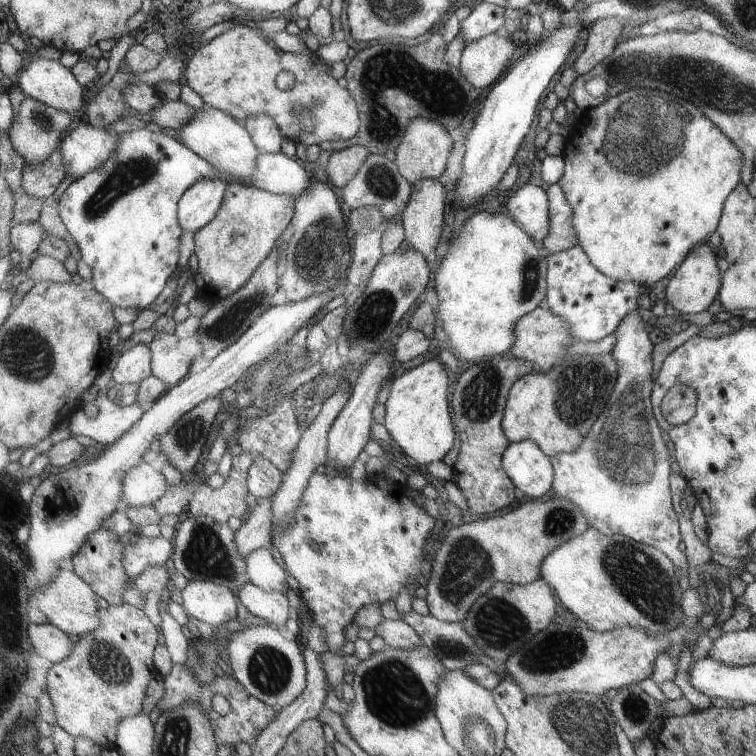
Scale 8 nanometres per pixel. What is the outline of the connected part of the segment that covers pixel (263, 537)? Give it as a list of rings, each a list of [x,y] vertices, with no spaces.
[[[261,498],[251,510],[251,518],[243,522],[237,532],[237,552],[241,558],[249,558],[251,552],[261,548],[273,548],[273,498]]]

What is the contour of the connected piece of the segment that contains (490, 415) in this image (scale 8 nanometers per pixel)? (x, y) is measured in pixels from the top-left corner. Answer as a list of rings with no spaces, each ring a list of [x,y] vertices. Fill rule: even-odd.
[[[493,356],[487,360],[479,360],[469,366],[465,372],[459,372],[453,392],[449,398],[451,406],[451,422],[457,428],[459,436],[459,454],[451,468],[455,486],[461,490],[469,512],[473,514],[495,514],[505,508],[513,508],[515,502],[515,486],[505,470],[501,468],[501,458],[509,448],[509,440],[501,430],[503,410],[507,404],[509,388],[517,378],[525,378],[525,374],[533,372],[535,366],[531,362],[513,358],[513,356]]]

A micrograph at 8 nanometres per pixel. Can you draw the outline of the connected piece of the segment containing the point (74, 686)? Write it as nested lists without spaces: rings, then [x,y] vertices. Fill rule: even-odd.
[[[127,602],[99,610],[101,626],[83,634],[73,654],[51,668],[47,686],[55,706],[57,726],[73,738],[91,738],[101,748],[111,750],[117,746],[121,720],[137,716],[143,710],[147,684],[159,678],[155,668],[159,630],[143,610]]]

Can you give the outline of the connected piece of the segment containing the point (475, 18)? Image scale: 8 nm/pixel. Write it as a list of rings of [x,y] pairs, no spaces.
[[[477,2],[473,10],[467,14],[465,20],[459,22],[459,38],[463,38],[465,44],[479,40],[487,34],[497,34],[503,30],[505,24],[505,8],[497,4]]]

